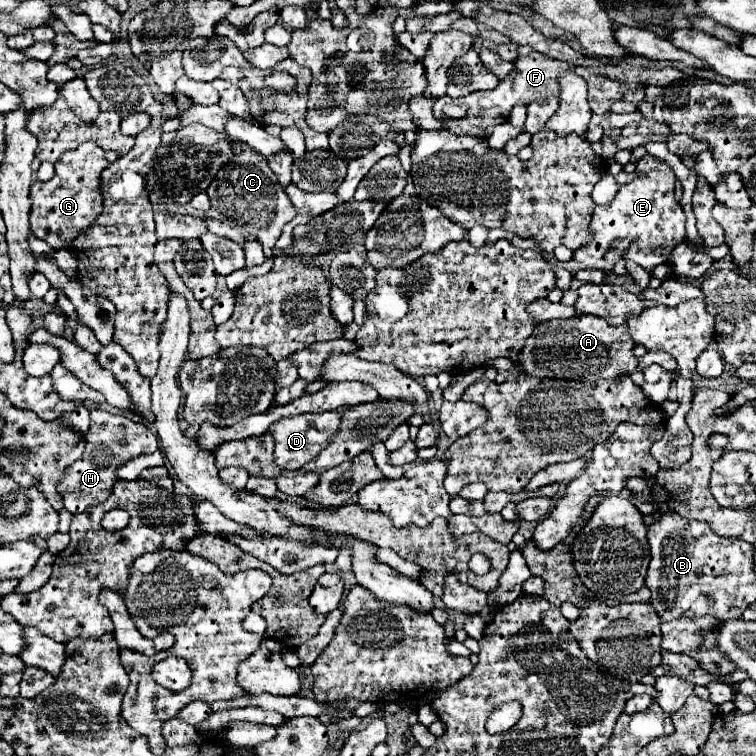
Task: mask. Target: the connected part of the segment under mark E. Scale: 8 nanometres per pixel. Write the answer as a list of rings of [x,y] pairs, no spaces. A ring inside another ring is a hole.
[[[647,153],[637,162],[637,171],[641,171],[643,175],[635,177],[627,185],[621,185],[611,205],[595,207],[589,225],[591,241],[573,253],[573,261],[581,263],[585,269],[595,267],[595,263],[605,255],[613,239],[629,237],[631,245],[623,257],[645,267],[647,271],[651,271],[655,265],[667,263],[673,247],[685,241],[685,213],[675,201],[677,179],[671,167]],[[657,165],[661,165],[661,169]]]

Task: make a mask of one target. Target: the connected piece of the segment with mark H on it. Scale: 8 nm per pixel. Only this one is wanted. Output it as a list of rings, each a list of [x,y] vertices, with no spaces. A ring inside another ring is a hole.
[[[91,411],[91,427],[89,433],[85,435],[85,451],[83,455],[65,469],[65,475],[61,479],[61,493],[65,495],[63,503],[65,509],[69,509],[69,513],[81,513],[85,511],[89,505],[105,501],[109,497],[109,491],[113,489],[113,483],[117,481],[115,469],[125,463],[127,459],[135,457],[135,455],[145,455],[145,453],[153,453],[159,449],[159,439],[155,435],[155,431],[139,421],[131,421],[127,417],[119,417],[119,415],[99,415],[99,419],[95,419],[95,411]],[[101,417],[109,417],[105,419],[107,423],[103,423]],[[107,425],[107,427],[103,427]]]

